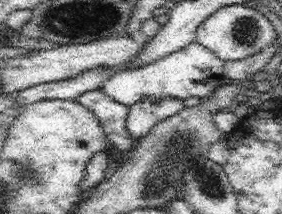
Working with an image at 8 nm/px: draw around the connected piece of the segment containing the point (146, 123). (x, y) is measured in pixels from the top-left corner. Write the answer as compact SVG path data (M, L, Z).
M171 100L156 105L142 102L130 106L125 120L125 129L129 137L136 142L137 139L145 137L156 123L182 107L181 102L171 102Z

